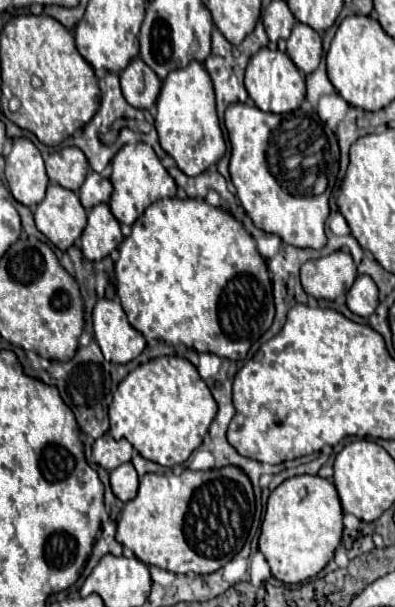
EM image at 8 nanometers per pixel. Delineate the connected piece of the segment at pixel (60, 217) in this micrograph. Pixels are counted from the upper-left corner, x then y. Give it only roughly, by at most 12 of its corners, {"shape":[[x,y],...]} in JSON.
{"shape":[[49,184],[35,226],[59,250],[81,236],[87,212],[77,194]]}

